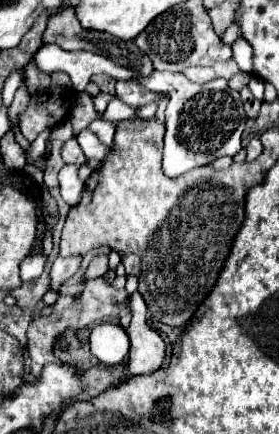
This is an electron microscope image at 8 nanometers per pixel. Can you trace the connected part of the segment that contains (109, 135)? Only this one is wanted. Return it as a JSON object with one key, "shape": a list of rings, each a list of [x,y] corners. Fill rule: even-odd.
{"shape":[[[95,119],[87,129],[93,131],[103,143],[113,143],[113,135],[115,135],[115,123],[113,121]]]}

